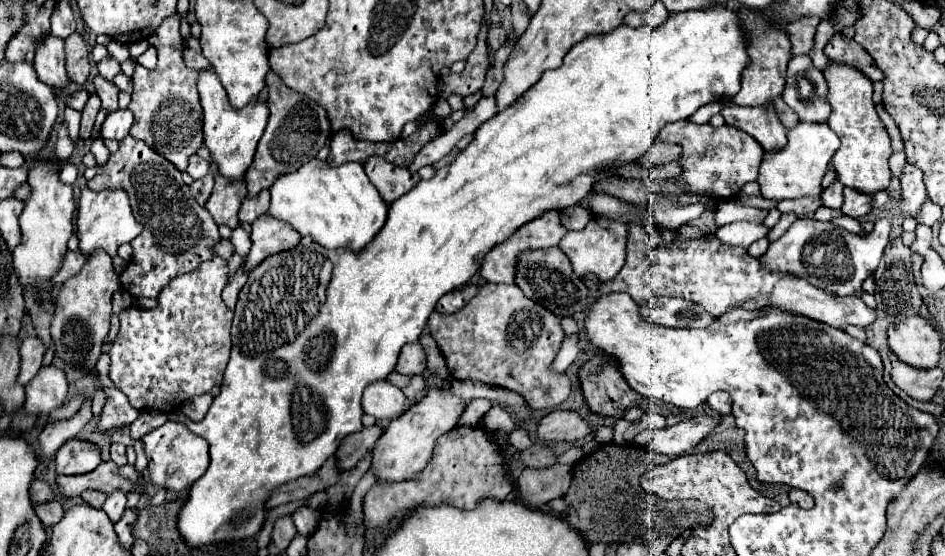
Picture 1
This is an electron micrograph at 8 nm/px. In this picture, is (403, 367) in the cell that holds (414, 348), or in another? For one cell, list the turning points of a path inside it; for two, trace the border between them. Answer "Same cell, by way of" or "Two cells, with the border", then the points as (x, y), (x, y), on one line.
Same cell, by way of (407, 367)

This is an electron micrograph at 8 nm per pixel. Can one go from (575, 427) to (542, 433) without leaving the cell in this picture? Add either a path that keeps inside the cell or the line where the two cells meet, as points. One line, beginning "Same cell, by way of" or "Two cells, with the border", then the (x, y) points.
Same cell, by way of (560, 426)

